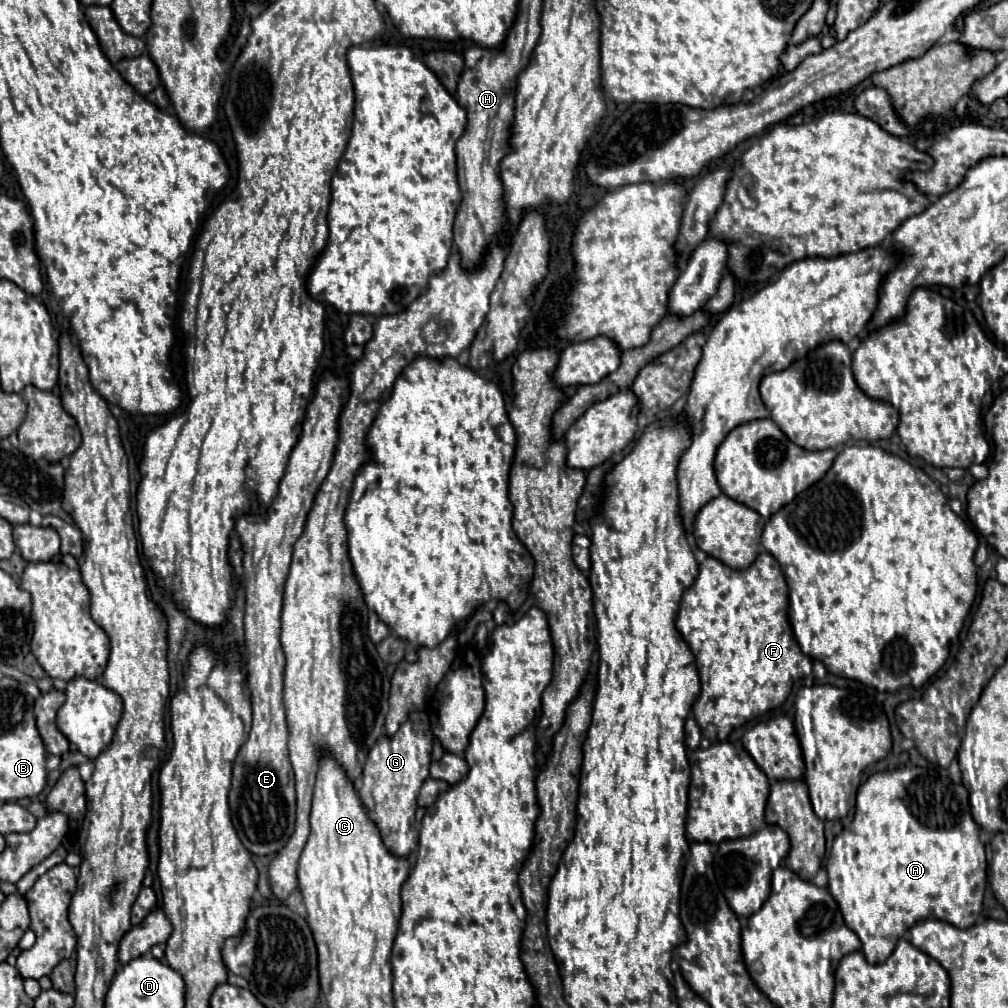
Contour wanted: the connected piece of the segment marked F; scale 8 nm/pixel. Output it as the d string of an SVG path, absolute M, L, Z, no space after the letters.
M761 553L747 571L735 571L713 557L707 557L703 563L699 563L699 575L695 583L683 593L677 613L677 629L691 647L695 663L699 665L697 671L701 677L701 693L693 703L693 715L703 729L703 737L709 741L725 741L735 727L741 727L749 719L781 707L789 697L793 683L812 673L812 660L801 653L793 637L787 609L789 589L785 575L773 555Z

